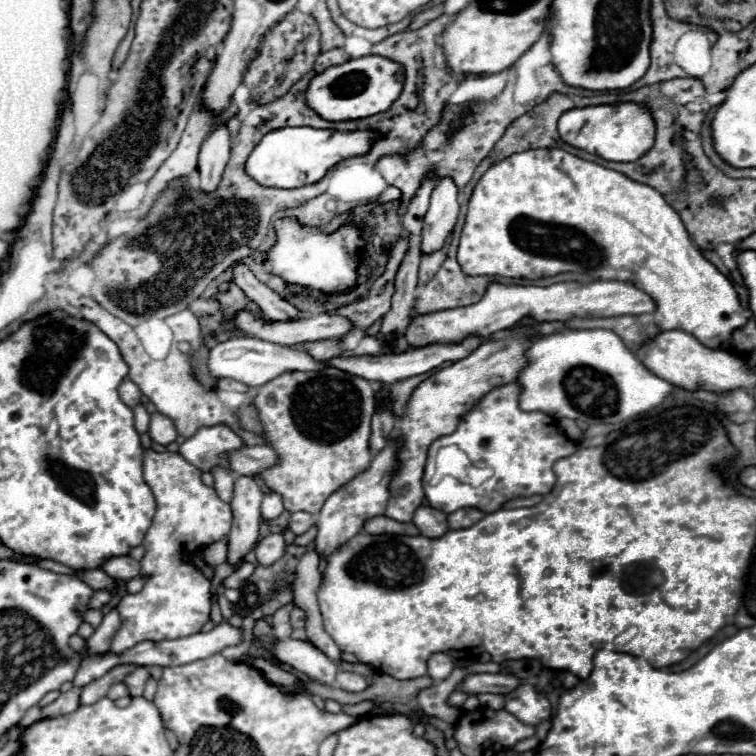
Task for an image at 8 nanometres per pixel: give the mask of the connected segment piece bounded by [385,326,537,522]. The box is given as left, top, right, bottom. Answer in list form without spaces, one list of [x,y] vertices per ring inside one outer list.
[[[531,326],[511,328],[509,334],[493,340],[485,340],[477,350],[473,350],[467,358],[453,362],[447,368],[437,370],[427,380],[419,384],[419,388],[411,394],[411,400],[407,404],[407,412],[401,418],[401,424],[395,432],[395,438],[403,442],[399,450],[399,470],[395,472],[391,480],[391,498],[385,510],[387,518],[393,518],[397,522],[411,522],[415,510],[423,504],[423,466],[427,458],[427,450],[433,440],[445,434],[453,434],[461,422],[461,418],[473,410],[479,400],[489,394],[497,386],[505,386],[517,380],[519,372],[527,364],[525,352],[529,350],[529,344],[537,340],[537,332]]]

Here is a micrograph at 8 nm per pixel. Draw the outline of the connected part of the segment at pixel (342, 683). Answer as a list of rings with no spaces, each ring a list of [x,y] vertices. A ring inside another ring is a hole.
[[[337,672],[337,680],[335,680],[337,688],[349,690],[349,692],[361,692],[367,688],[367,680],[361,674],[355,672]]]

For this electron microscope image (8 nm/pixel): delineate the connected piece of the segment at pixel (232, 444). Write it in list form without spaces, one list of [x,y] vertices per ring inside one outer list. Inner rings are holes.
[[[215,424],[199,428],[195,436],[181,444],[179,454],[201,472],[209,472],[215,466],[229,468],[229,452],[243,446],[245,442],[229,426]]]

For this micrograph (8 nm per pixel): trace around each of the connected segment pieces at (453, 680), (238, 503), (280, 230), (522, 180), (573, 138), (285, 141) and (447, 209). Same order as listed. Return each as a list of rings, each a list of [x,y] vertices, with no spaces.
[[[471,662],[467,666],[455,666],[455,670],[451,672],[451,676],[447,680],[441,680],[437,684],[433,684],[431,688],[425,688],[419,692],[417,702],[421,704],[425,714],[437,716],[441,720],[445,720],[447,724],[455,724],[459,720],[459,708],[449,704],[449,696],[461,686],[461,682],[471,676],[471,674],[479,674],[479,672],[499,672],[499,664],[495,662]]]
[[[239,476],[235,480],[235,494],[231,500],[233,526],[227,538],[227,544],[229,544],[227,562],[231,566],[241,564],[259,540],[259,524],[261,524],[259,506],[263,496],[265,494],[261,492],[259,482],[255,478]]]
[[[277,220],[277,244],[267,252],[265,262],[273,274],[281,276],[289,284],[301,284],[325,294],[345,292],[353,288],[357,280],[357,250],[363,246],[361,230],[355,224],[339,228],[335,234],[323,234],[317,228],[303,228],[297,220]]]
[[[539,148],[539,150],[527,150],[521,154],[513,154],[505,160],[501,160],[499,164],[491,166],[481,180],[477,182],[473,196],[469,200],[469,208],[467,208],[467,220],[461,232],[461,242],[459,242],[459,252],[457,252],[457,262],[461,266],[461,270],[467,276],[503,276],[503,278],[523,278],[523,280],[539,280],[539,278],[549,278],[561,272],[579,272],[579,274],[589,274],[595,280],[625,280],[625,282],[633,282],[637,288],[645,290],[655,302],[657,302],[657,310],[653,314],[653,322],[661,328],[661,330],[685,330],[689,334],[693,334],[701,344],[709,346],[709,348],[723,348],[733,352],[731,344],[729,344],[729,336],[735,328],[741,328],[747,318],[743,316],[743,308],[739,304],[739,296],[733,288],[733,284],[709,262],[705,260],[703,252],[699,248],[695,248],[695,244],[691,242],[681,218],[677,216],[677,212],[665,202],[665,198],[649,188],[647,184],[639,184],[635,180],[629,180],[625,174],[603,168],[595,162],[587,162],[581,160],[561,148]]]
[[[621,102],[573,108],[559,120],[559,136],[563,142],[597,154],[613,162],[635,162],[655,144],[655,118],[645,104]]]
[[[279,128],[277,132],[269,132],[251,152],[245,170],[259,184],[271,188],[301,188],[307,184],[319,182],[333,166],[339,162],[369,154],[371,146],[383,138],[383,134],[375,130],[317,130],[317,128]]]
[[[449,178],[439,180],[431,194],[429,210],[423,218],[423,240],[421,240],[423,254],[433,254],[443,248],[447,236],[451,234],[457,222],[457,216],[459,216],[457,186]]]

